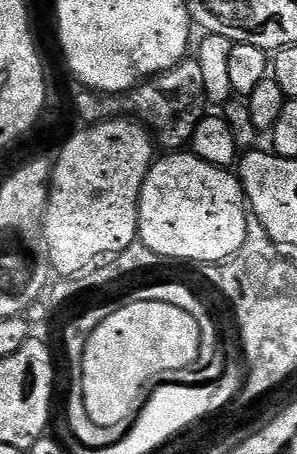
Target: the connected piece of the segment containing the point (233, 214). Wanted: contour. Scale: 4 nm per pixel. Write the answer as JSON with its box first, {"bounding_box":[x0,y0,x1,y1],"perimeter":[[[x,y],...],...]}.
{"bounding_box":[138,151,248,266],"perimeter":[[[170,151],[162,156],[159,156],[154,164],[150,166],[142,184],[142,194],[138,200],[138,240],[151,248],[158,259],[171,257],[174,261],[198,261],[197,264],[199,266],[229,261],[236,251],[240,251],[240,247],[246,238],[248,202],[246,200],[246,193],[242,189],[241,181],[238,180],[237,176],[230,169],[221,169],[212,163],[204,163],[204,159],[197,157],[193,151]]]}

